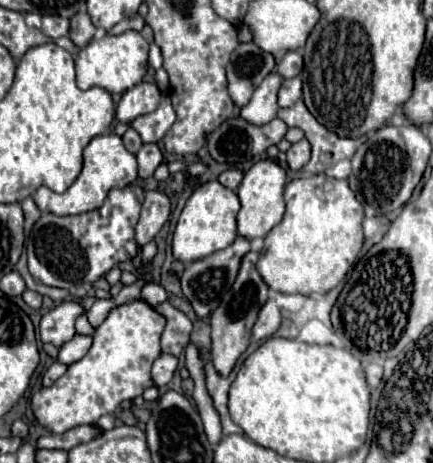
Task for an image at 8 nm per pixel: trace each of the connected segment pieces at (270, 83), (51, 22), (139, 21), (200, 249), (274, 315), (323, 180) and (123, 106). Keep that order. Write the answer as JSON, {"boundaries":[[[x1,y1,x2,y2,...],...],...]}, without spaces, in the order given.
{"boundaries":[[[275,72,269,74,255,90,251,102,241,108,241,118,247,120,249,124,255,124,255,126,271,122,279,110,277,90,281,86,281,80,283,78,279,78,279,74,275,74]],[[43,16,43,26,41,26,43,34,47,34,49,38,57,40,61,36,69,34,69,20,61,18,61,16]],[[133,14,133,16,127,16,123,22,119,22,117,26,113,26,111,30,109,30,109,34,121,34,121,32,125,32,125,30,143,30,143,26,145,26,145,20,139,16,139,14]],[[217,180,197,186,179,216,179,222,177,222,177,228,173,234,173,256,183,262,193,262,193,260,201,260,217,250,227,248,237,238,235,216,237,216,239,208,241,208,241,204,239,204,237,194,229,188,225,188,223,184,219,184]],[[267,300,267,304,259,312,259,318,253,326,253,338,265,340,265,338,273,336,277,332,279,324,281,324,281,312,279,312,275,300]],[[317,174,309,178,291,180,285,186,285,216,283,220,265,236,265,244,259,256,259,274,267,282,269,288,285,294,315,294,333,290,349,272,349,268,357,262,357,254,363,246,363,206,351,192,347,180,331,180,327,188,327,176]],[[141,82,131,90,123,92,117,104,117,120,121,124,131,124,137,116,149,114,159,106,159,88,153,82]]]}

